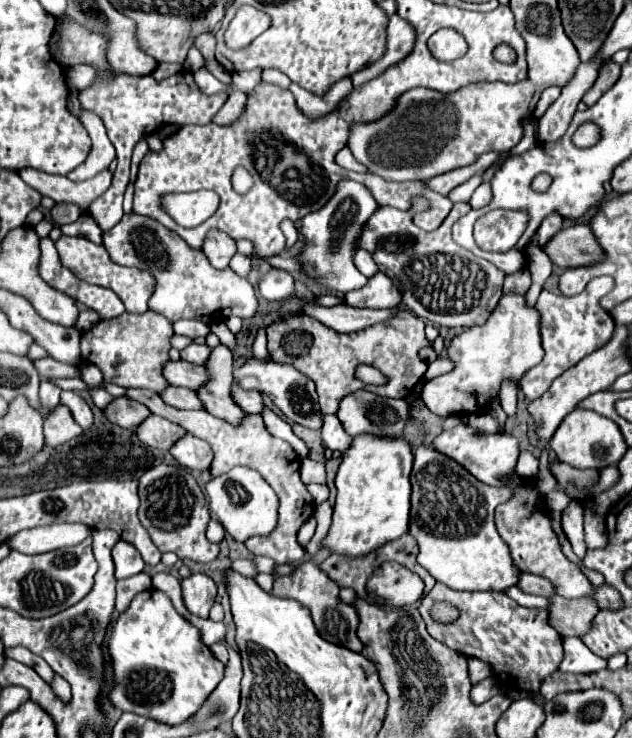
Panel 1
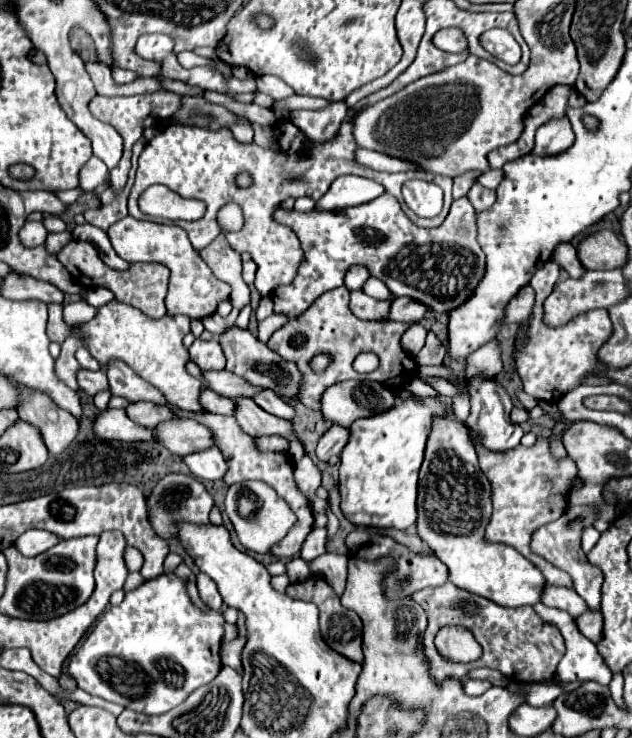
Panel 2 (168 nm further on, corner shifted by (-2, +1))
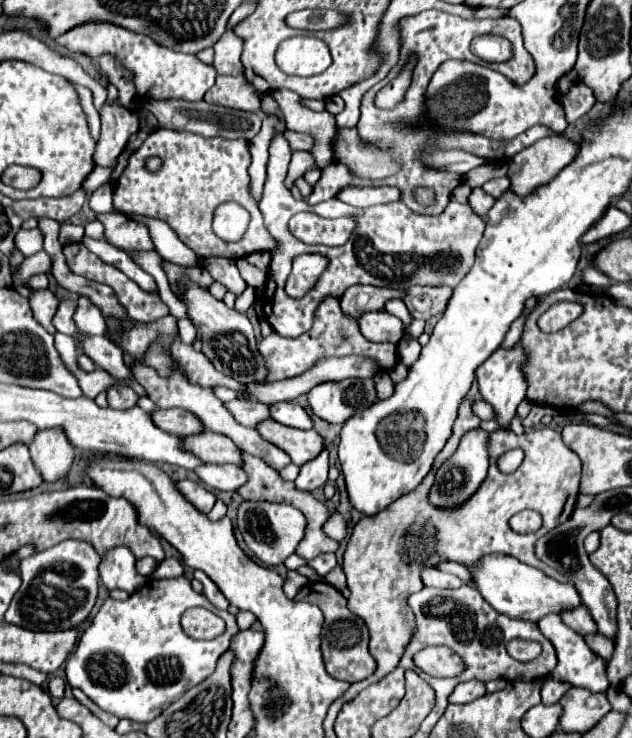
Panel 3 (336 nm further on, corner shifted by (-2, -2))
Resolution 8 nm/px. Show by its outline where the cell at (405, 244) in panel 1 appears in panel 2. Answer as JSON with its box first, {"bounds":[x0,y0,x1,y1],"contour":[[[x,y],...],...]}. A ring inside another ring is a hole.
{"bounds":[273,193,485,319],"contour":[[[383,193],[381,197],[377,197],[369,203],[331,211],[331,213],[319,211],[319,209],[301,213],[297,209],[287,211],[283,207],[277,207],[273,211],[273,219],[281,225],[287,225],[297,235],[297,239],[305,251],[305,261],[299,269],[297,279],[291,285],[279,285],[273,291],[273,295],[275,295],[273,311],[279,315],[285,315],[289,319],[297,319],[301,313],[305,313],[317,295],[331,291],[335,287],[341,287],[343,277],[351,265],[365,265],[369,275],[381,279],[395,297],[407,295],[407,297],[419,299],[437,313],[443,313],[443,311],[447,313],[449,309],[455,309],[457,305],[461,305],[461,301],[465,301],[465,297],[469,297],[469,293],[473,293],[473,287],[477,287],[477,281],[481,281],[481,277],[483,277],[485,253],[481,251],[477,237],[475,237],[477,235],[477,213],[467,197],[455,199],[447,219],[435,229],[417,227],[403,213],[399,201],[389,193]]]}

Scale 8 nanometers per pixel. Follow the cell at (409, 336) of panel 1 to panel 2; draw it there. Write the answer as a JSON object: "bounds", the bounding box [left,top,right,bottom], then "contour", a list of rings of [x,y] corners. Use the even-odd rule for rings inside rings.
{"bounds":[267,287,417,409],"contour":[[[337,287],[337,289],[331,289],[331,291],[323,293],[321,297],[317,297],[315,303],[297,321],[287,321],[281,329],[277,329],[271,335],[271,339],[267,341],[267,345],[275,353],[285,357],[285,361],[293,361],[297,365],[297,369],[301,371],[299,399],[305,407],[319,409],[319,397],[329,385],[335,385],[335,383],[347,381],[347,379],[365,379],[365,375],[355,373],[355,369],[353,369],[353,361],[359,353],[371,351],[379,357],[379,367],[367,375],[373,381],[395,385],[395,379],[399,379],[399,383],[405,379],[405,383],[407,383],[411,377],[415,377],[417,363],[401,349],[401,343],[399,343],[401,335],[405,333],[407,327],[409,327],[407,323],[395,323],[395,321],[379,323],[379,321],[357,319],[349,309],[349,291],[345,287]],[[317,353],[333,355],[333,363],[321,375],[313,373],[313,369],[309,369],[309,361]],[[397,359],[399,359],[399,367],[397,367]],[[403,361],[405,361],[405,367],[403,367]]]}

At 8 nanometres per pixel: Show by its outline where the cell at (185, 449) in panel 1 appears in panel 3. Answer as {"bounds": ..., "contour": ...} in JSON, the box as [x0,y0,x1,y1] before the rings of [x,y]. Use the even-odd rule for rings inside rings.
{"bounds":[195,464,247,490],"contour":[[[201,464],[195,468],[195,474],[201,478],[203,484],[215,490],[235,490],[247,482],[247,474],[241,466],[235,464]]]}

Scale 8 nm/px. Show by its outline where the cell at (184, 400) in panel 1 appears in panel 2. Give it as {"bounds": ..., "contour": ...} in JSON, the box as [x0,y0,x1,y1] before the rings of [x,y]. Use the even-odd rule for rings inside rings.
{"bounds":[201,389,235,415],"contour":[[[203,389],[201,405],[205,405],[205,411],[221,413],[221,415],[233,415],[233,409],[235,409],[235,401],[233,399],[221,397],[219,393],[209,391],[209,389]]]}

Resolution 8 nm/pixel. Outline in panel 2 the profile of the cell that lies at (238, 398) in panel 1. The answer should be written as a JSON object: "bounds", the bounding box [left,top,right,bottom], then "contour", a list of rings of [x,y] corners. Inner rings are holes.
{"bounds":[255,391,295,419],"contour":[[[273,391],[259,393],[259,395],[255,397],[255,403],[257,403],[261,409],[265,409],[267,413],[277,415],[277,417],[281,417],[281,419],[293,419],[293,417],[295,417],[293,407],[291,407],[287,401],[283,401],[279,395],[275,395]]]}

